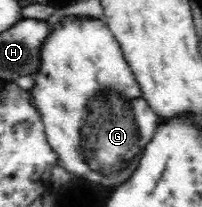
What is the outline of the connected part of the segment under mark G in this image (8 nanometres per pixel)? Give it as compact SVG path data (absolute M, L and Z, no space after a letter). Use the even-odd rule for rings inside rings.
M75 16L73 19L65 19L59 25L55 25L53 31L40 43L40 48L37 50L38 66L36 72L32 75L33 86L30 89L30 97L32 104L39 110L40 117L44 124L44 133L46 139L51 145L51 148L57 153L58 163L67 171L79 178L89 180L92 187L96 184L103 185L103 187L115 187L121 182L127 181L132 175L131 169L137 169L137 161L133 161L135 157L141 157L143 153L143 145L147 145L147 141L151 141L151 137L155 135L156 126L158 125L158 116L153 112L153 108L149 107L147 100L143 98L143 92L139 87L139 82L135 80L133 71L127 63L126 58L122 52L122 46L115 39L114 34L105 25L101 19L93 19L91 16L79 17Z

